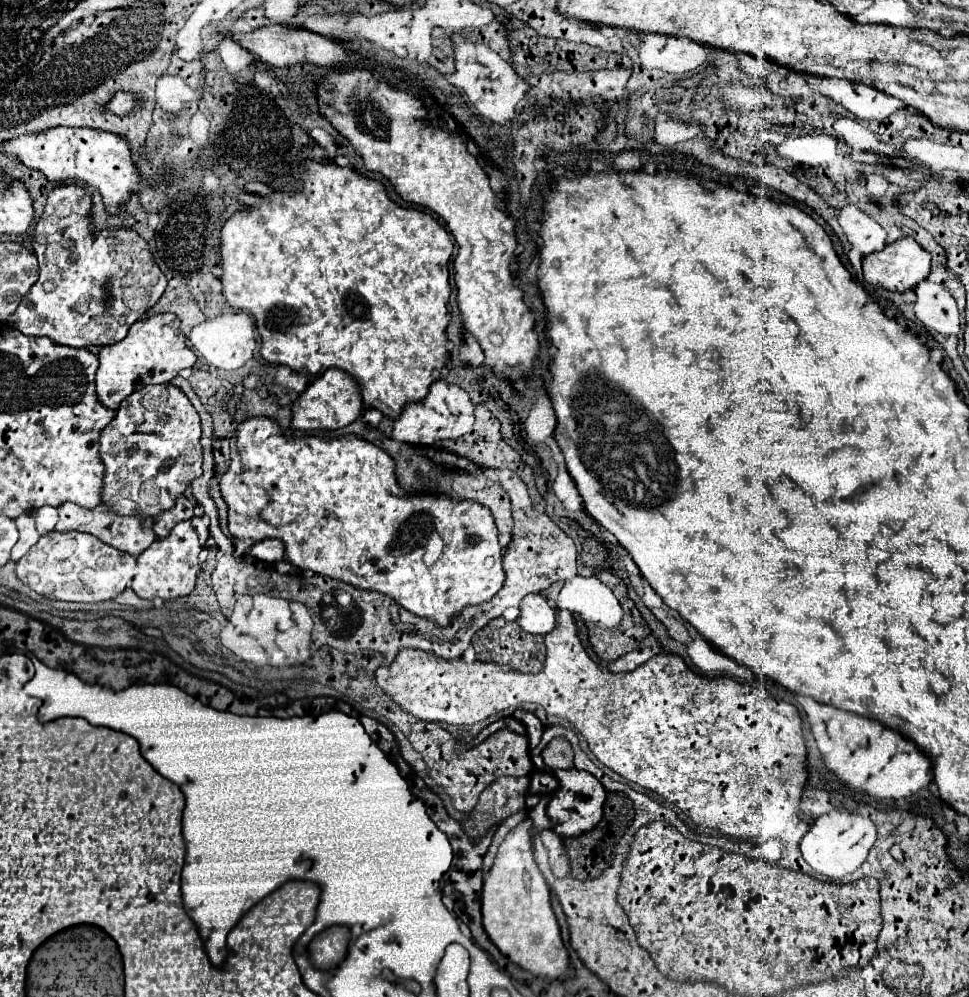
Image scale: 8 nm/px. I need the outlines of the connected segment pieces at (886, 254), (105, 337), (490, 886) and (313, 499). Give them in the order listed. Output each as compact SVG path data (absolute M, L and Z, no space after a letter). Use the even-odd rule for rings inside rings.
M905 237L905 239L899 239L891 245L887 245L879 253L867 255L863 259L863 275L865 275L865 281L873 287L883 287L887 291L905 293L927 279L929 267L931 267L929 263L931 263L931 255L919 243L915 243L911 237Z
M57 187L49 193L45 213L33 229L33 247L39 259L39 281L21 299L9 319L25 335L45 335L59 345L91 347L111 345L123 339L129 327L141 319L163 295L167 279L157 267L153 253L143 237L131 229L105 229L91 233L89 225L91 195L79 187Z
M531 819L519 823L501 843L491 871L483 879L483 927L499 951L515 965L547 981L571 977L569 953L551 909L549 887L535 865L531 845Z
M255 417L255 419L243 421L237 427L237 431L233 433L233 437L229 439L229 443L231 443L231 467L221 477L221 495L229 507L229 531L235 539L255 539L255 541L261 541L265 537L281 539L285 543L285 559L291 561L293 565L315 571L319 575L327 575L327 577L351 583L353 587L359 587L359 589L385 593L391 599L395 599L395 603L399 603L401 607L411 611L413 615L431 619L433 623L439 623L439 625L447 625L447 621L453 619L457 613L461 613L461 609L467 605L489 601L503 587L503 579L505 579L505 573L501 567L503 549L497 541L497 527L495 527L491 511L487 511L485 505L479 505L475 501L451 501L449 497L443 497L443 495L441 497L405 495L405 491L399 487L399 483L395 479L395 461L381 447L377 447L357 435L347 435L341 439L321 439L321 437L285 439L279 433L279 425L273 419L265 419L265 417ZM429 531L435 531L443 539L445 545L443 545L441 557L431 567L425 567L423 539L425 539L425 533L429 533Z

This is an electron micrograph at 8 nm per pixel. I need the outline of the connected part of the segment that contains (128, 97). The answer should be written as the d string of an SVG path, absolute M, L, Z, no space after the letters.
M117 91L117 93L111 97L111 101L105 105L105 111L111 111L113 115L123 117L123 115L131 113L131 109L133 109L135 105L139 105L139 97L137 97L135 93Z

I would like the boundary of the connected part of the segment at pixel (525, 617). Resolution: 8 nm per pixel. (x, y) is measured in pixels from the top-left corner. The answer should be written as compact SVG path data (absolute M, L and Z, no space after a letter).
M541 593L527 595L521 601L521 615L517 619L523 631L533 635L547 635L555 629L555 609Z

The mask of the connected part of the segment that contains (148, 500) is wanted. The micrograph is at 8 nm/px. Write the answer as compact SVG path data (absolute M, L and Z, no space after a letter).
M147 385L131 393L119 409L115 419L101 431L99 455L105 465L101 485L101 503L117 515L147 515L157 517L171 509L175 499L201 475L201 419L185 393L175 385Z

